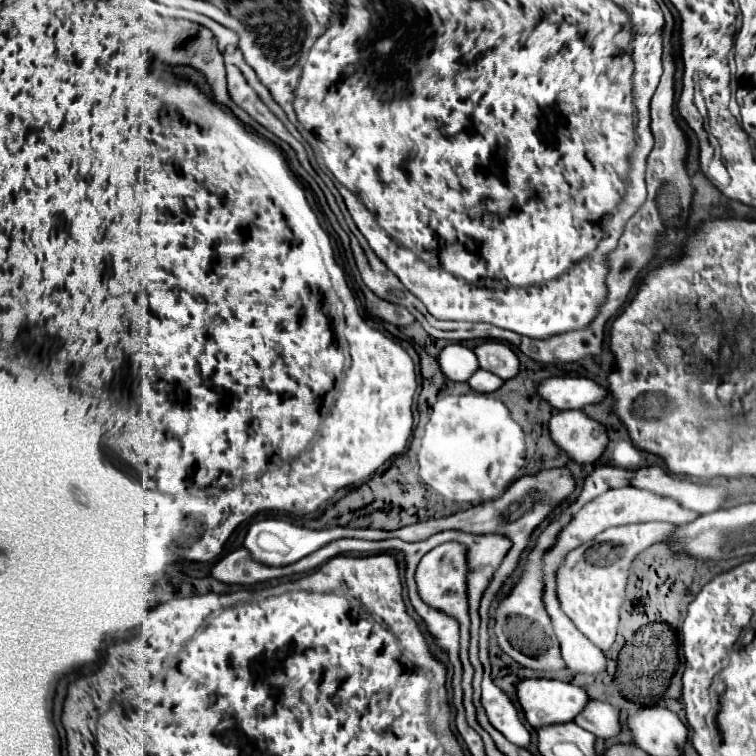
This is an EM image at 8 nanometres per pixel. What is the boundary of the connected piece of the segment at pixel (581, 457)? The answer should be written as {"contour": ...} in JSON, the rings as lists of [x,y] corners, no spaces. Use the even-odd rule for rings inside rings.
{"contour":[[[580,410],[552,414],[548,420],[548,430],[552,442],[578,464],[596,462],[608,444],[604,426]]]}

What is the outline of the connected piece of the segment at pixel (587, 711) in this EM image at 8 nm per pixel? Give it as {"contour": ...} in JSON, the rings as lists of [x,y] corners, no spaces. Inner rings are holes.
{"contour":[[[590,700],[582,708],[582,714],[574,718],[574,722],[598,738],[614,738],[620,732],[618,710],[612,708],[608,702]]]}

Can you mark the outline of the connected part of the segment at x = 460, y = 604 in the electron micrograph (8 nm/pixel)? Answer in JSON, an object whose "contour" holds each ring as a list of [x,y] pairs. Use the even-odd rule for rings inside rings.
{"contour":[[[456,542],[440,544],[434,550],[430,550],[416,566],[416,586],[418,596],[428,606],[434,606],[434,610],[442,610],[444,614],[450,614],[450,618],[458,618],[460,634],[464,632],[464,624],[468,622],[468,602],[466,602],[466,560],[464,560],[466,548]]]}

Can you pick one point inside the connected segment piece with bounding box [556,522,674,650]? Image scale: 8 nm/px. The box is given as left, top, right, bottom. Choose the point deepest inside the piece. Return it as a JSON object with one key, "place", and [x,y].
{"place":[590,583]}

